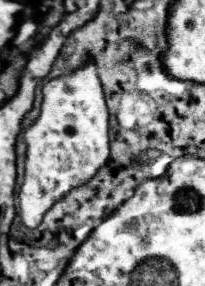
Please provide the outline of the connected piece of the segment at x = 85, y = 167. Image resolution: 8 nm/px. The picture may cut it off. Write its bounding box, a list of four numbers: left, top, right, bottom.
[18,56,111,228]

